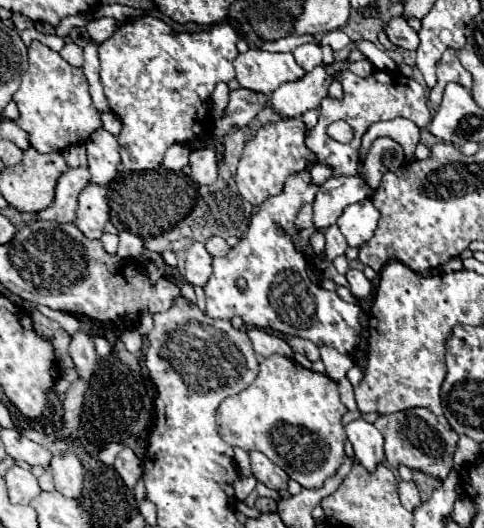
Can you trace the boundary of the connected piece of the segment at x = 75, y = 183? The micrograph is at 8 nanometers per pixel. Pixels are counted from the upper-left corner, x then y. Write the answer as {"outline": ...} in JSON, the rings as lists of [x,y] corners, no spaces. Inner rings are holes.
{"outline":[[[69,167],[59,175],[57,187],[55,187],[55,199],[53,205],[45,211],[37,213],[37,219],[57,221],[57,223],[71,223],[75,221],[75,209],[77,209],[77,195],[83,191],[83,187],[89,183],[91,175],[87,167]]]}

